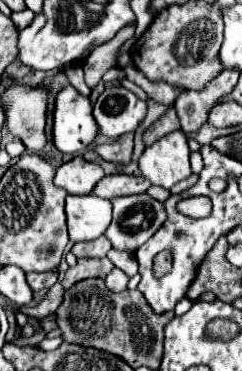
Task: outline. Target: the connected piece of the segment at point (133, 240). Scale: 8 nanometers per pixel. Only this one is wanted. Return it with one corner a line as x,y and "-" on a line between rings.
147,194
111,198
113,220
105,232
115,250
135,252
165,222
167,214
161,202

